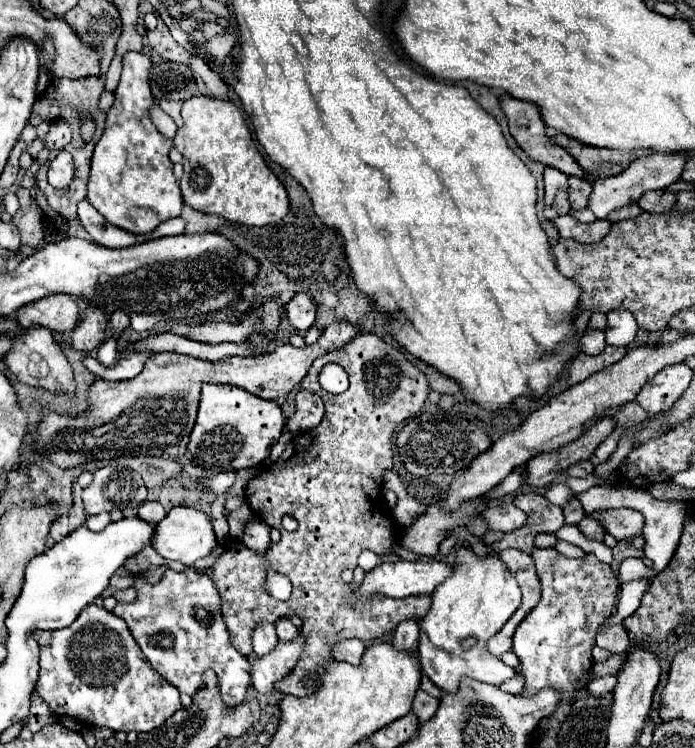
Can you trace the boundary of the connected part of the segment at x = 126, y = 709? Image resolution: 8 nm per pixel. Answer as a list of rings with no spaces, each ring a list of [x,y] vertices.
[[[91,604],[81,612],[81,616],[67,628],[61,630],[35,630],[33,638],[41,650],[41,670],[37,680],[37,694],[47,702],[55,716],[73,716],[85,726],[105,726],[115,732],[151,732],[161,726],[173,712],[181,708],[179,692],[165,678],[153,672],[151,664],[145,660],[137,642],[133,640],[125,620],[105,610],[103,606]]]

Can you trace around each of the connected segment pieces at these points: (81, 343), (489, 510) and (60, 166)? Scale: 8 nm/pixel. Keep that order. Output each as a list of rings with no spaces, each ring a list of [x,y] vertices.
[[[89,306],[85,312],[85,318],[79,322],[79,326],[71,334],[71,346],[83,354],[95,352],[105,338],[103,334],[105,326],[107,326],[105,312]]]
[[[515,504],[487,506],[483,510],[483,518],[487,522],[487,528],[493,532],[513,532],[527,522],[525,512],[519,510]]]
[[[61,150],[49,164],[49,184],[55,188],[65,188],[73,178],[73,158],[69,152]]]

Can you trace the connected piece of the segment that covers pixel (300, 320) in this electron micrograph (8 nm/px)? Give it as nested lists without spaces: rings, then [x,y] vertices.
[[[297,292],[287,304],[285,304],[287,320],[297,330],[309,330],[315,322],[315,304],[305,292]]]

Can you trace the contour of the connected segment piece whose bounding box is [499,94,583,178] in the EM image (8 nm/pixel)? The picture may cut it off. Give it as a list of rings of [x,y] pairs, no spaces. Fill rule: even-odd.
[[[503,94],[499,98],[501,102],[501,110],[503,114],[507,116],[507,122],[509,122],[509,132],[513,132],[513,138],[517,142],[517,146],[535,162],[541,162],[545,166],[551,166],[551,168],[557,168],[559,172],[567,174],[567,176],[577,176],[577,178],[583,178],[583,172],[579,168],[579,164],[565,152],[561,150],[559,146],[555,146],[547,136],[545,136],[545,124],[541,120],[541,114],[539,114],[539,108],[531,102],[523,102],[523,100],[515,100],[507,94]]]

